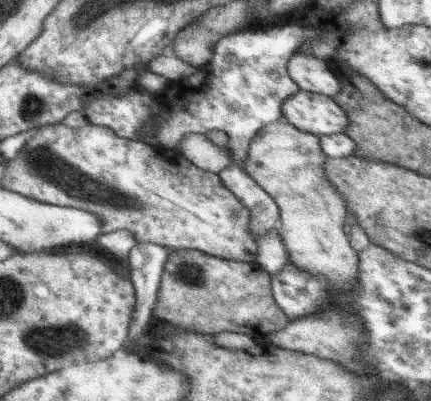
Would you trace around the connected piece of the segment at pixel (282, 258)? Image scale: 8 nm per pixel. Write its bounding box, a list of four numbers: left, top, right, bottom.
[255,228,290,275]

